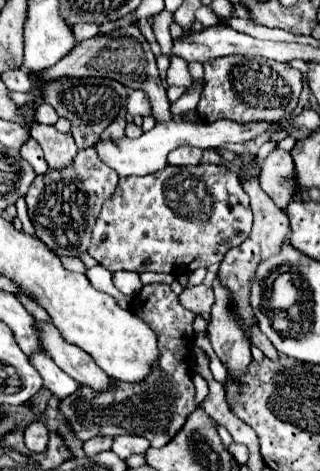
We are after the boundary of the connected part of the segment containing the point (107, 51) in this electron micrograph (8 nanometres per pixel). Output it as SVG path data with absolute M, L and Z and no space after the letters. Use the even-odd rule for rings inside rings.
M128 26L122 30L114 30L110 34L98 34L92 40L84 40L80 44L76 44L68 56L64 56L60 60L60 64L54 64L52 68L46 68L42 72L38 72L38 76L32 78L32 88L30 94L34 96L32 102L22 104L20 112L30 118L36 108L42 104L42 96L40 96L40 88L44 84L50 84L54 80L60 78L88 78L88 76L100 76L100 78L112 78L122 82L124 86L128 86L128 90L144 90L150 98L150 106L152 106L152 116L156 122L168 122L172 120L170 114L170 100L166 96L166 88L162 86L158 68L156 68L156 60L152 50L148 48L148 42L144 40L144 36L140 34L140 30L136 26Z

